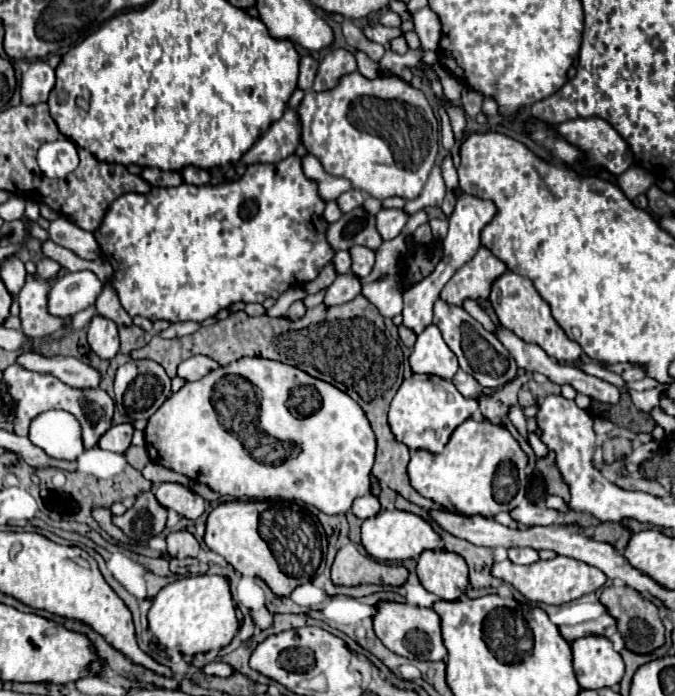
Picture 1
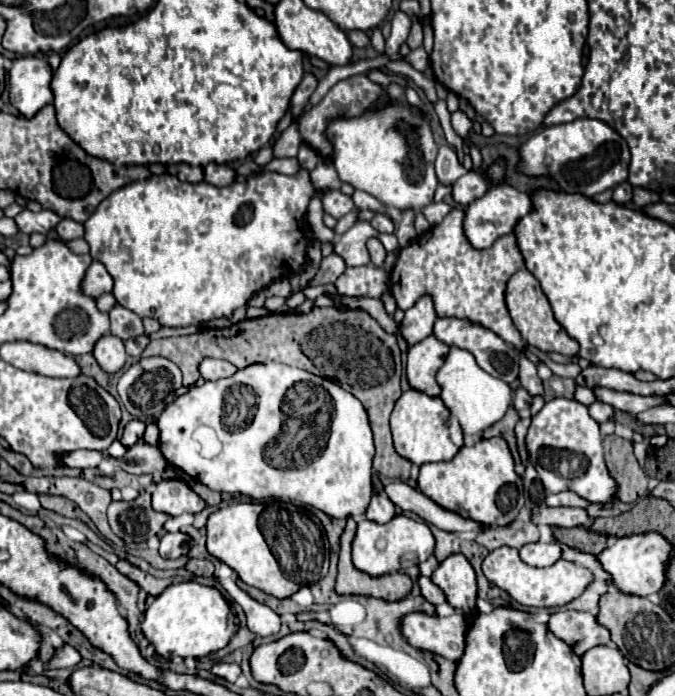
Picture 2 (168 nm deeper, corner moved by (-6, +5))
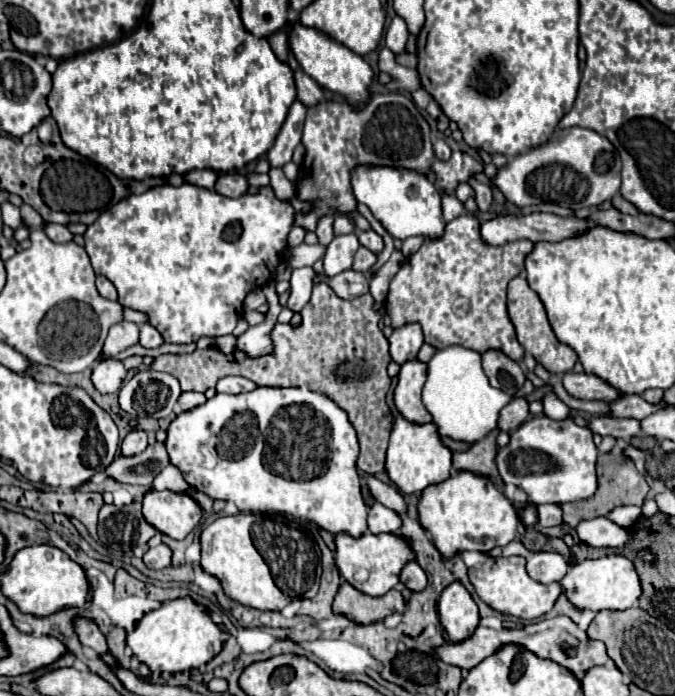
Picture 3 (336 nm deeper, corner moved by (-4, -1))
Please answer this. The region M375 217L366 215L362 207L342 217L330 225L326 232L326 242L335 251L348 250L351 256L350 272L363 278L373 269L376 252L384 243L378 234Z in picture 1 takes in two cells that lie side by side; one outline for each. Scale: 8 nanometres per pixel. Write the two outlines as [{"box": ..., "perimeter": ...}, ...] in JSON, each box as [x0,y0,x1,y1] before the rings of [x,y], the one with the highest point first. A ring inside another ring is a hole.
[{"box":[326,207,384,252],"perimeter":[[[362,207],[343,214],[337,222],[330,225],[326,232],[326,242],[337,252],[348,250],[353,245],[362,245],[378,252],[384,242],[378,234],[374,219],[374,216],[366,215]]]},{"box":[348,245,376,278],"perimeter":[[[353,245],[348,252],[351,256],[350,272],[363,278],[366,273],[372,271],[376,262],[376,252],[362,245]]]}]

